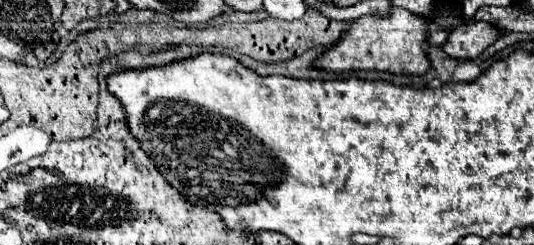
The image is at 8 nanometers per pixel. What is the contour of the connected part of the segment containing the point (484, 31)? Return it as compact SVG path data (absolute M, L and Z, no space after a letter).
M475 21L475 23L467 23L451 29L441 49L453 59L471 61L471 59L477 59L477 55L483 53L497 39L497 35L499 33L493 25Z

